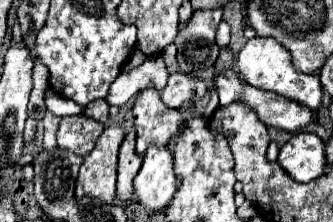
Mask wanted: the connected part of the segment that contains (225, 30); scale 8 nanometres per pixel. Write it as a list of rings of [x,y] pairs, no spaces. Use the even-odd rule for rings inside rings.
[[[222,20],[218,26],[218,30],[216,33],[216,42],[218,46],[221,48],[229,45],[230,38],[231,38],[230,26],[226,24],[224,20]]]

